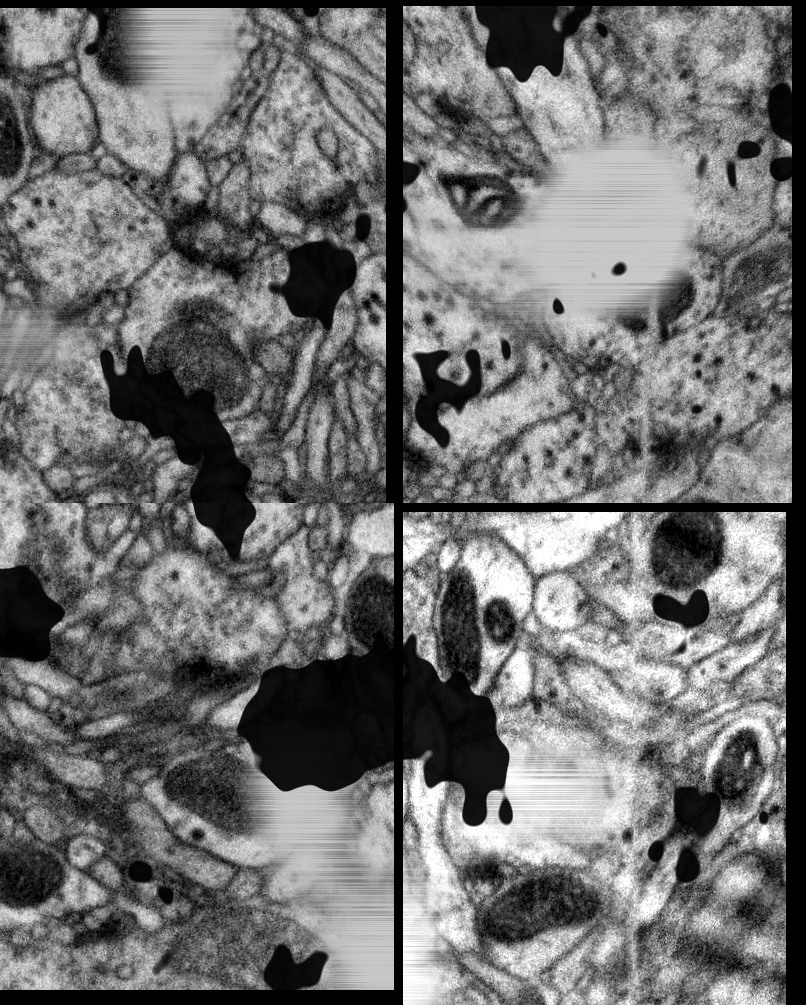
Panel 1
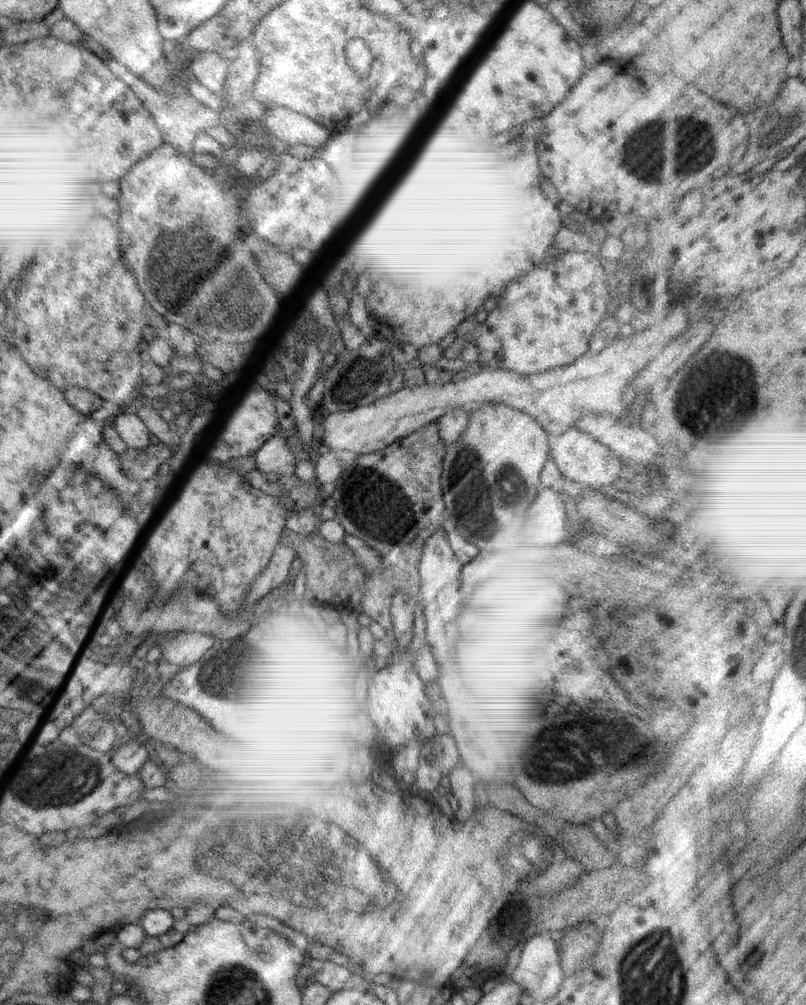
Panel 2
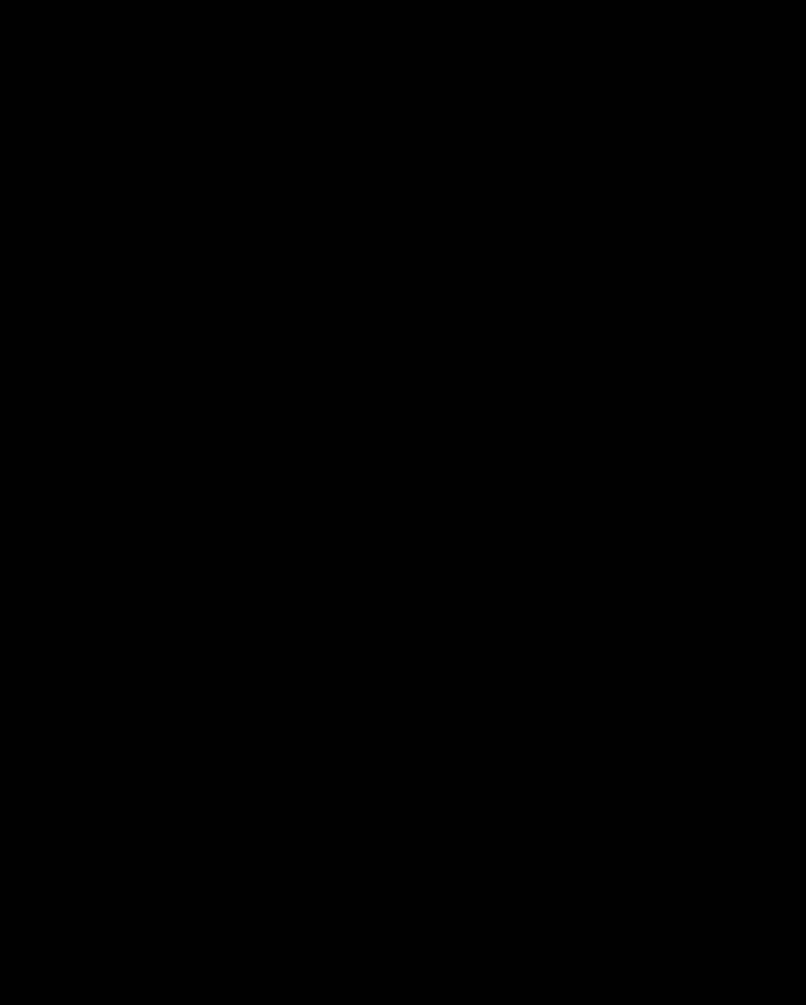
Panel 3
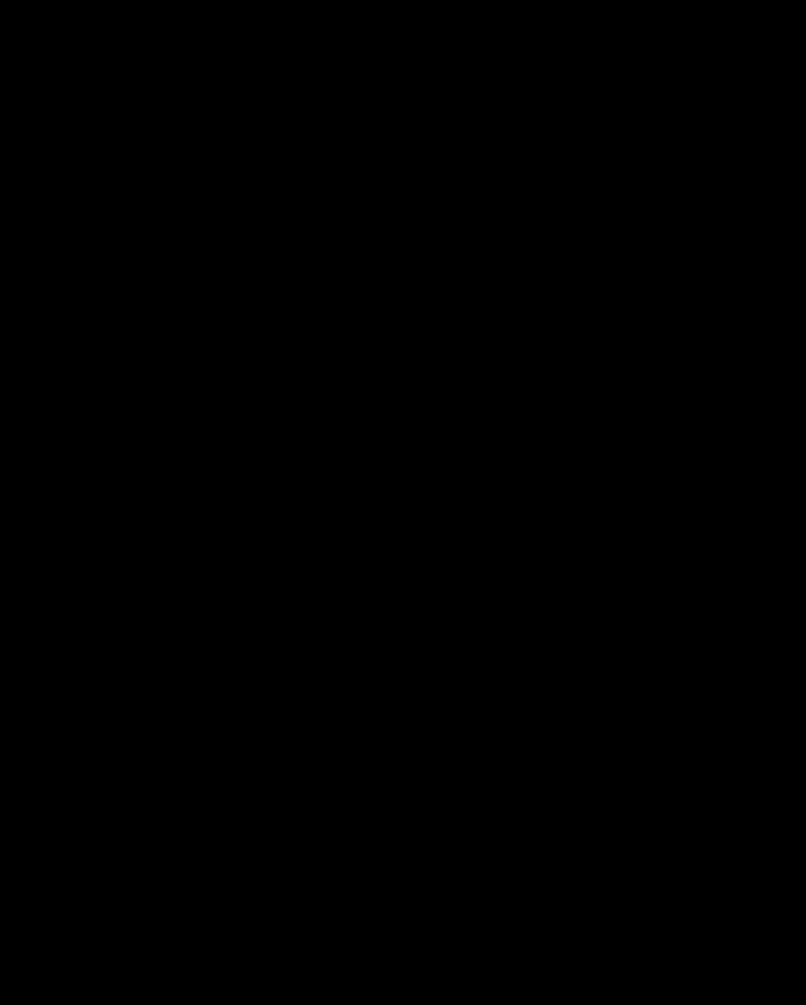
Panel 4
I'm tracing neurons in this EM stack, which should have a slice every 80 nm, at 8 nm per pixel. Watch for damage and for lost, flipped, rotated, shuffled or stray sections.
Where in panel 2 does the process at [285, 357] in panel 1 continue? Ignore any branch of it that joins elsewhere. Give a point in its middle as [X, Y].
[284, 273]

